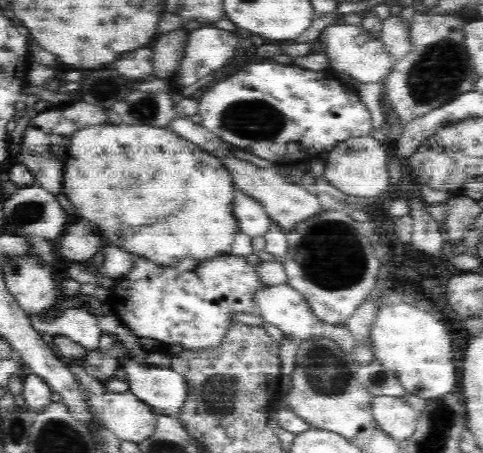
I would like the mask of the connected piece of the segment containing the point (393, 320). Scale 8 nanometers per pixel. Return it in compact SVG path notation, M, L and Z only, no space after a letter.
M404 302L381 304L372 323L370 339L373 359L395 374L406 395L434 399L459 391L456 365L452 362L452 338L442 319L438 319L432 311L421 311L415 305Z

